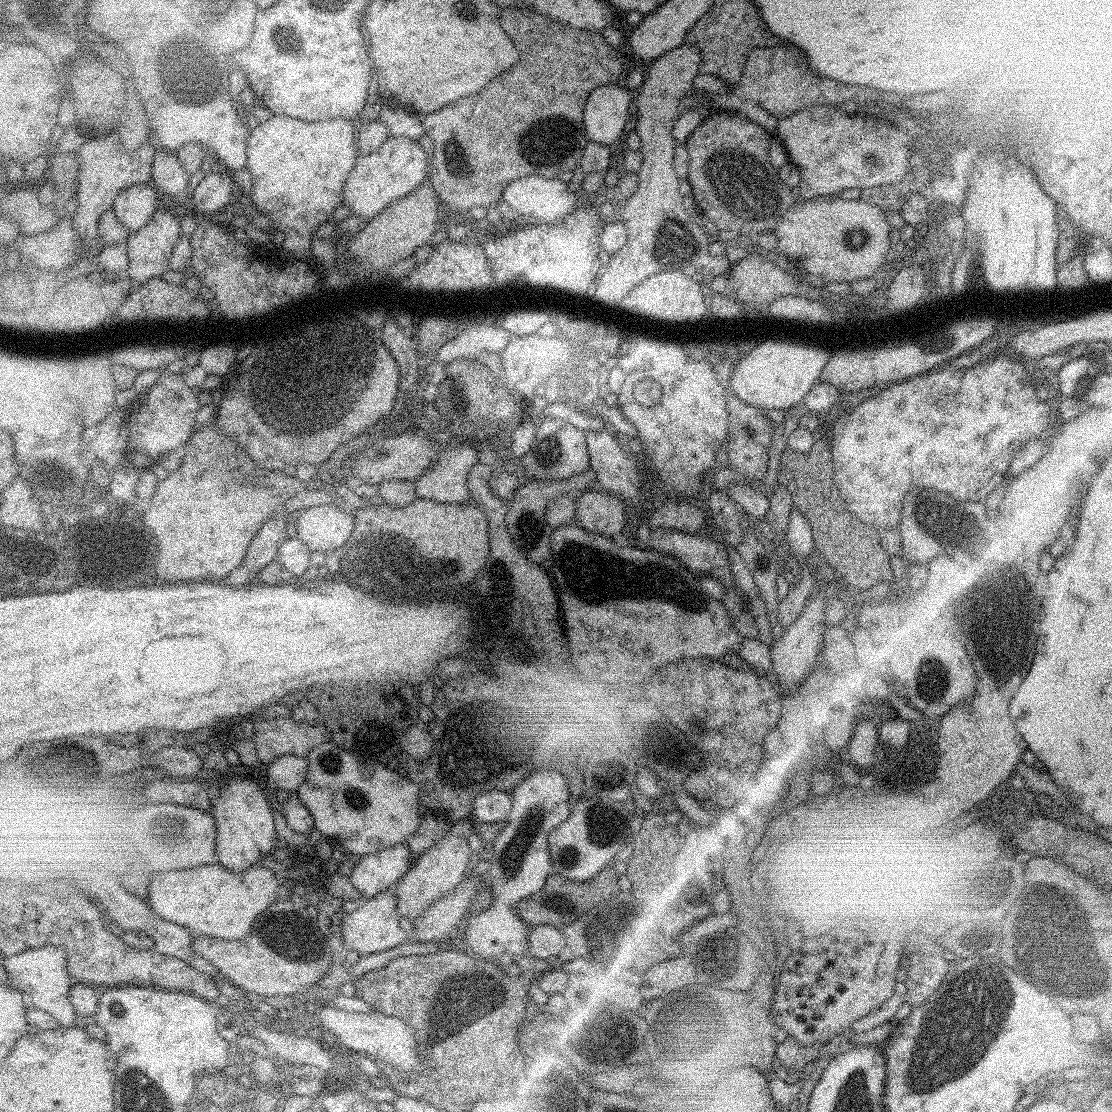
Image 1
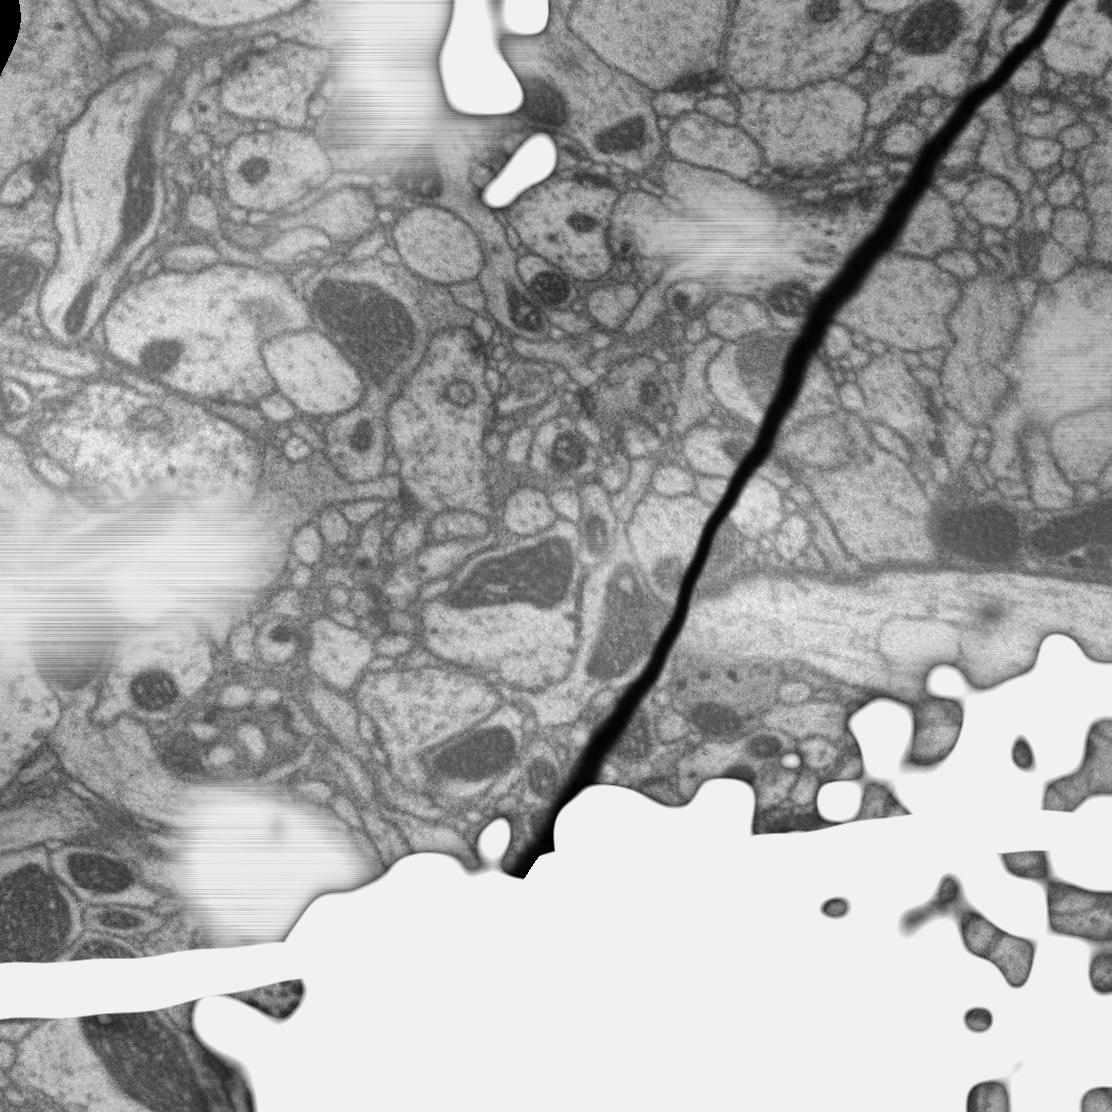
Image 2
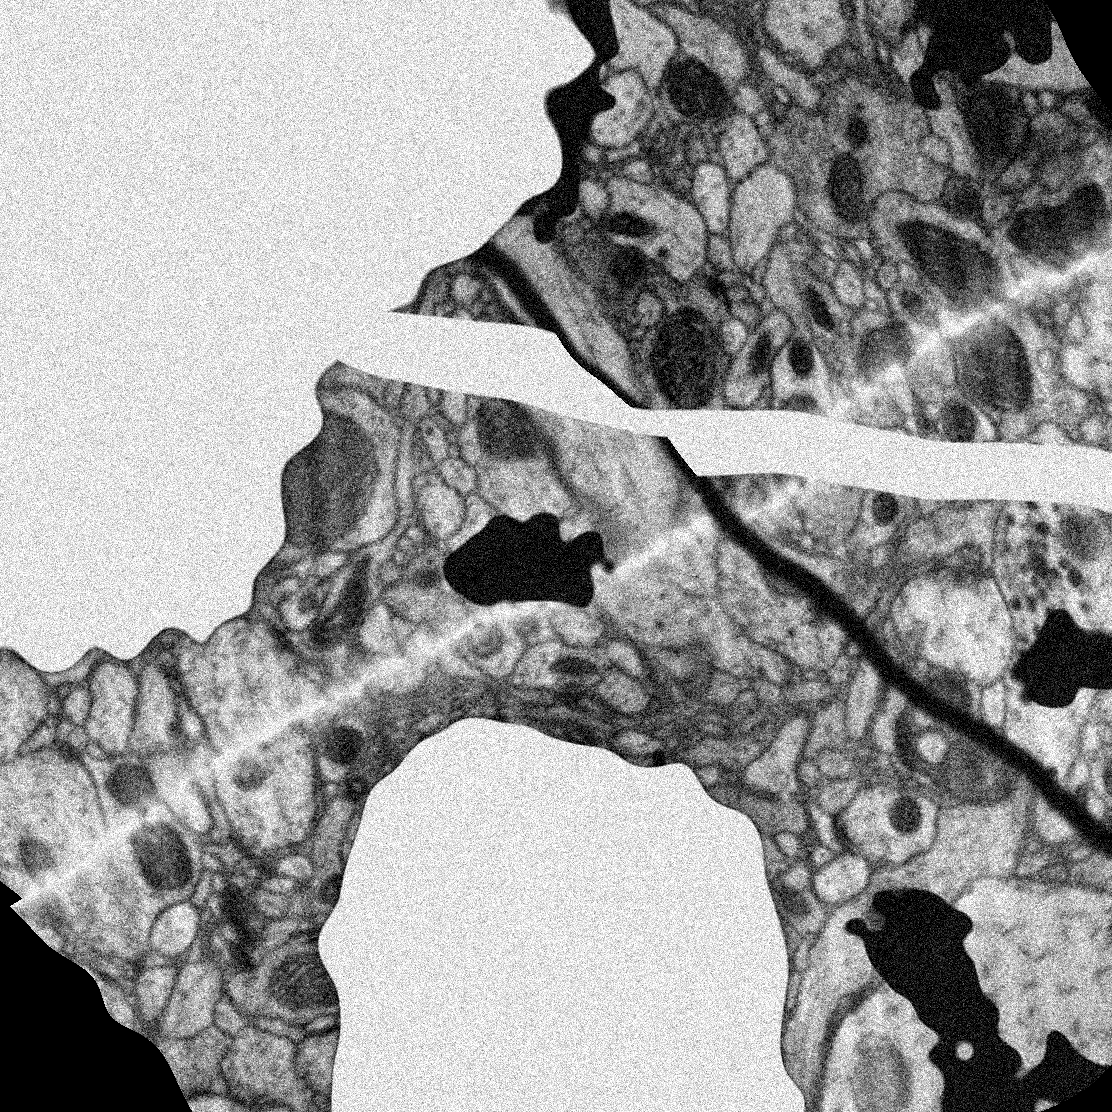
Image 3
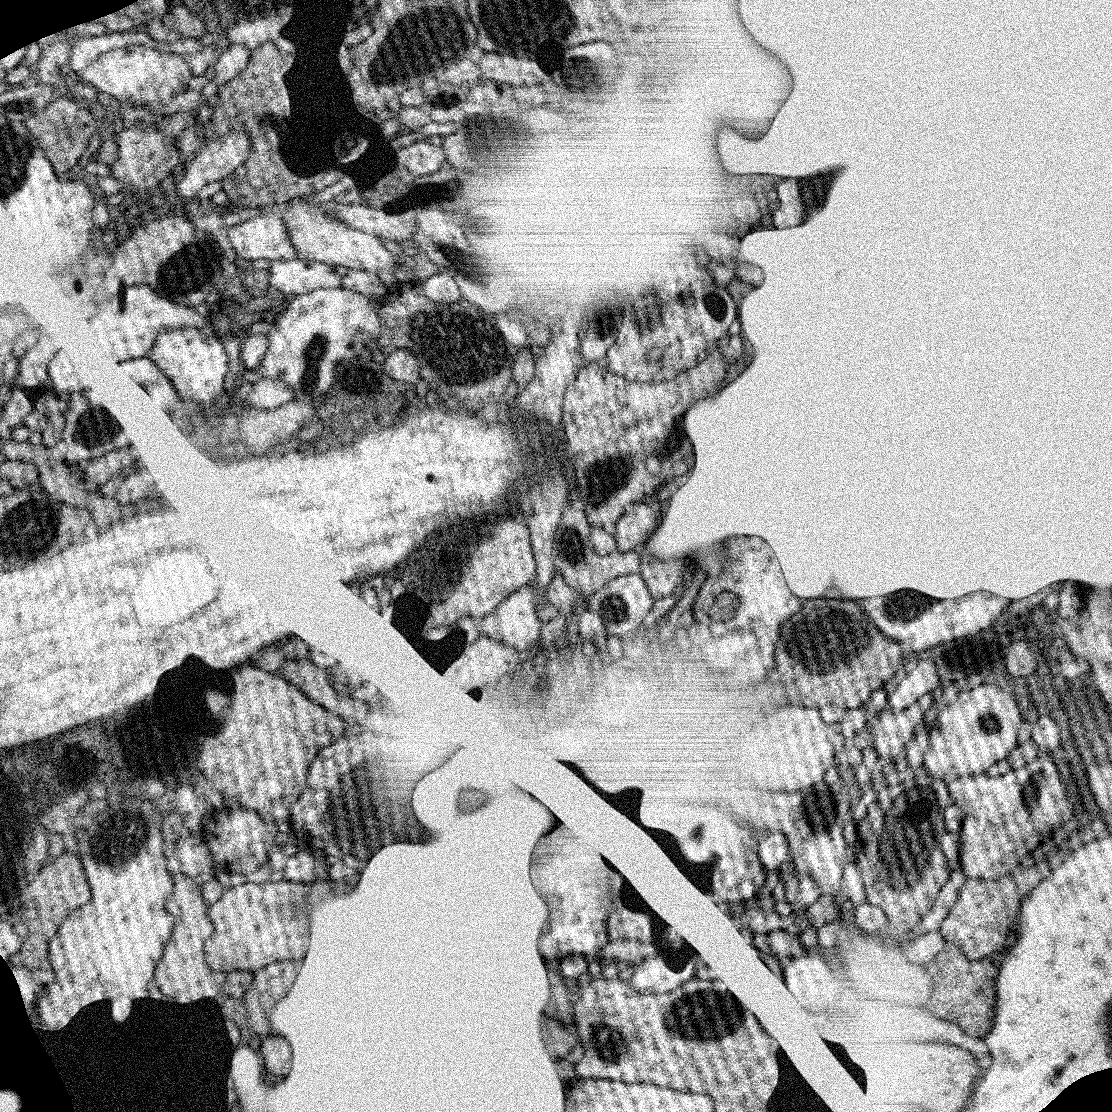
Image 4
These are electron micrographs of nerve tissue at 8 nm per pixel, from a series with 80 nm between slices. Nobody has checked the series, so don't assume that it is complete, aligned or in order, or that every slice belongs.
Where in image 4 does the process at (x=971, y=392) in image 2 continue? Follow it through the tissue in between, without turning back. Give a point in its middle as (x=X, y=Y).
(x=181, y=970)

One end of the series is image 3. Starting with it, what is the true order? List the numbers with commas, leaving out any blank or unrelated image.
3, 4, 1, 2

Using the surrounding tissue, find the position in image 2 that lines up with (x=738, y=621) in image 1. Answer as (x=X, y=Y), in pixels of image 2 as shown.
(x=401, y=619)

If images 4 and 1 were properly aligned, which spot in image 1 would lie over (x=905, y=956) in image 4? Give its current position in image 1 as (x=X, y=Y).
(x=695, y=84)

